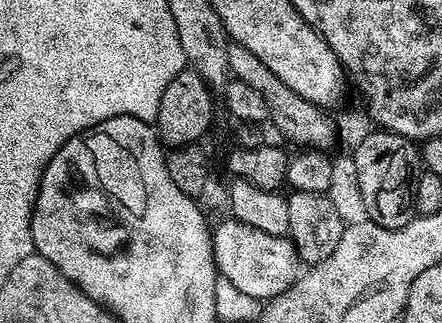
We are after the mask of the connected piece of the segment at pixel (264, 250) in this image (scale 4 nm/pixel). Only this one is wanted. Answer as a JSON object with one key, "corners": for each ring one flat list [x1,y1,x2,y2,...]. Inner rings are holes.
{"corners":[[231,217,225,219,225,223,220,223,217,227,215,224,211,228,212,256,216,262,217,272,226,281,230,281,230,285,242,289,242,293,250,293,250,297,254,297,255,299,267,301,283,295,302,274,300,255,292,244,291,238,283,235,267,235,266,233,262,233,262,229,254,229,237,219]]}

